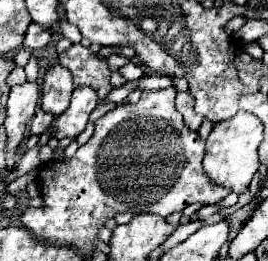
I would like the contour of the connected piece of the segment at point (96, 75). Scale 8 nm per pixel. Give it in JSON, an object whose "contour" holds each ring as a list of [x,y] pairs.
{"contour":[[[73,44],[69,50],[59,54],[59,64],[71,70],[75,86],[91,86],[97,92],[100,100],[97,108],[91,112],[89,122],[95,123],[107,110],[116,107],[116,104],[104,103],[103,100],[111,90],[111,72],[107,68],[105,58],[93,54],[89,48],[83,48],[81,44]]]}

